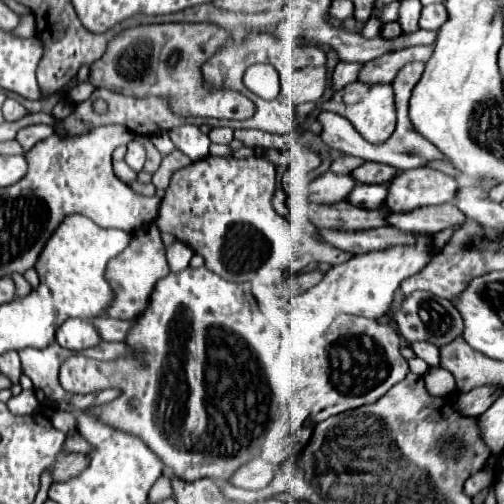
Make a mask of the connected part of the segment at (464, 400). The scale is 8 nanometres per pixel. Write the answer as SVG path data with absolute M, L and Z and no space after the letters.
M481 386L473 388L467 394L457 394L455 410L465 416L479 416L501 396L501 388L497 386Z

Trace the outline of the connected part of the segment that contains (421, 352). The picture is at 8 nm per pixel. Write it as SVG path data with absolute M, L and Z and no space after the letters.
M413 342L411 344L413 352L423 358L429 366L439 366L439 348L433 346L431 342Z

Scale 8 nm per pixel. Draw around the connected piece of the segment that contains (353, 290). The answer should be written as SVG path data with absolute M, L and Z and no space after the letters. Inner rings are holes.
M419 234L409 246L391 246L389 250L357 254L351 260L333 266L317 286L291 298L285 306L285 312L275 314L271 322L279 328L285 340L311 340L321 336L329 328L333 316L339 312L377 320L389 310L395 290L401 286L401 282L425 268L425 264L431 260L431 252L433 236Z

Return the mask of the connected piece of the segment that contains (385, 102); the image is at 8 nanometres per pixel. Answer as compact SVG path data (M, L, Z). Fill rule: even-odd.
M359 80L351 82L351 84L343 86L341 90L337 90L331 100L323 102L317 108L317 112L323 112L323 110L331 110L331 112L345 116L355 126L355 130L373 144L385 142L393 134L395 122L397 122L395 120L395 94L393 94L391 84L367 84L367 82L359 82Z

